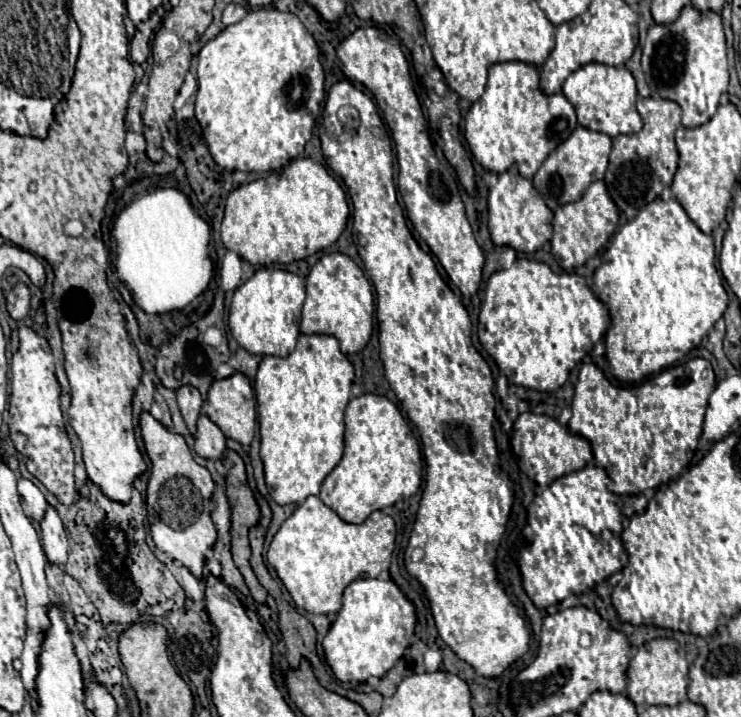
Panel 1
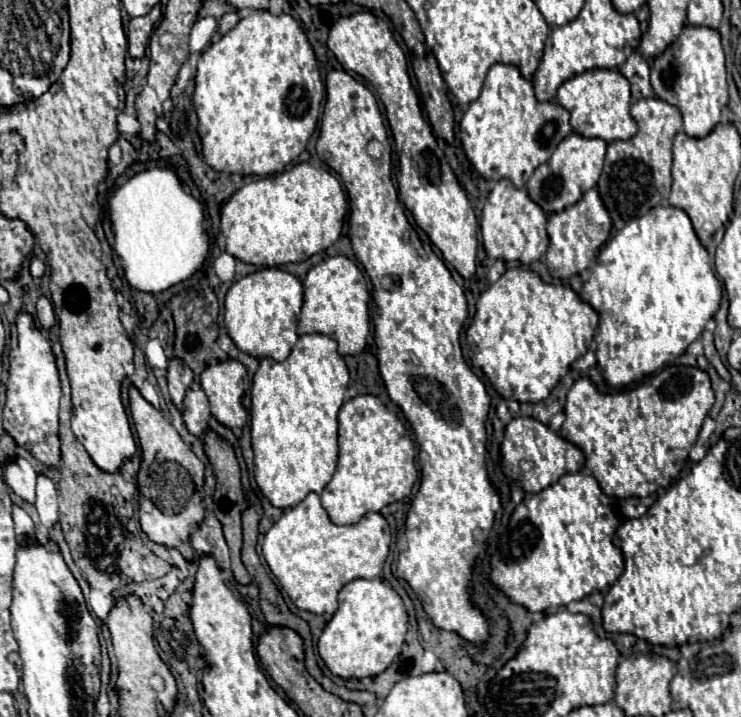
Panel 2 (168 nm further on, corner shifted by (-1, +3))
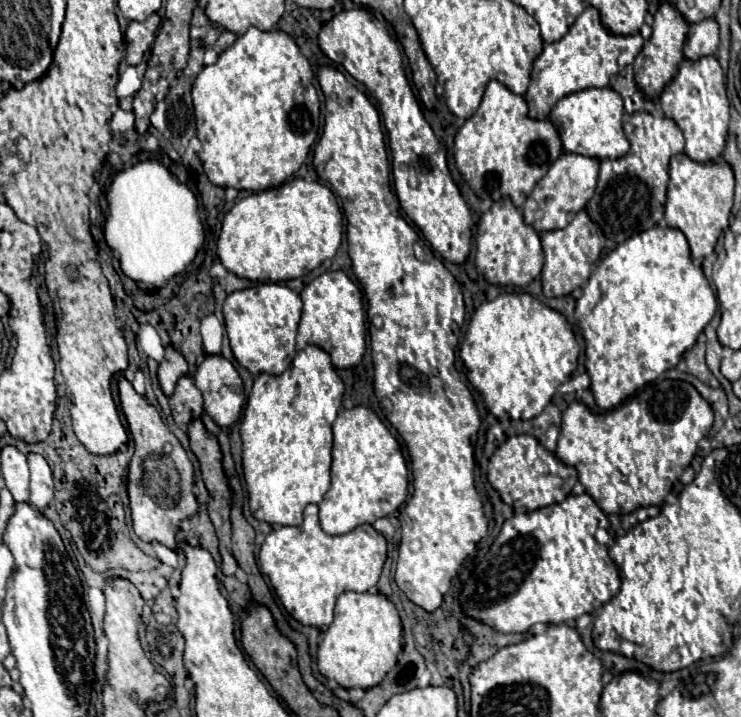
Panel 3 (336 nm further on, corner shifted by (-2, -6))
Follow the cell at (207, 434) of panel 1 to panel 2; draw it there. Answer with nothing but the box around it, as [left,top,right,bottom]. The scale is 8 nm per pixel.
[182,385,210,437]

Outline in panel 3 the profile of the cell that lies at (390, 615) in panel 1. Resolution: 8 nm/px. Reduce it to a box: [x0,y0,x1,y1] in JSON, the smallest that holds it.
[317,587,401,688]

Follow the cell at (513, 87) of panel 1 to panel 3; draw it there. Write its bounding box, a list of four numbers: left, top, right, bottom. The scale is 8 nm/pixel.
[455,80,563,208]

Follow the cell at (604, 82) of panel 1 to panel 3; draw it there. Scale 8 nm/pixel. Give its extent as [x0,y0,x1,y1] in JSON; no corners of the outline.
[549,88,629,158]

